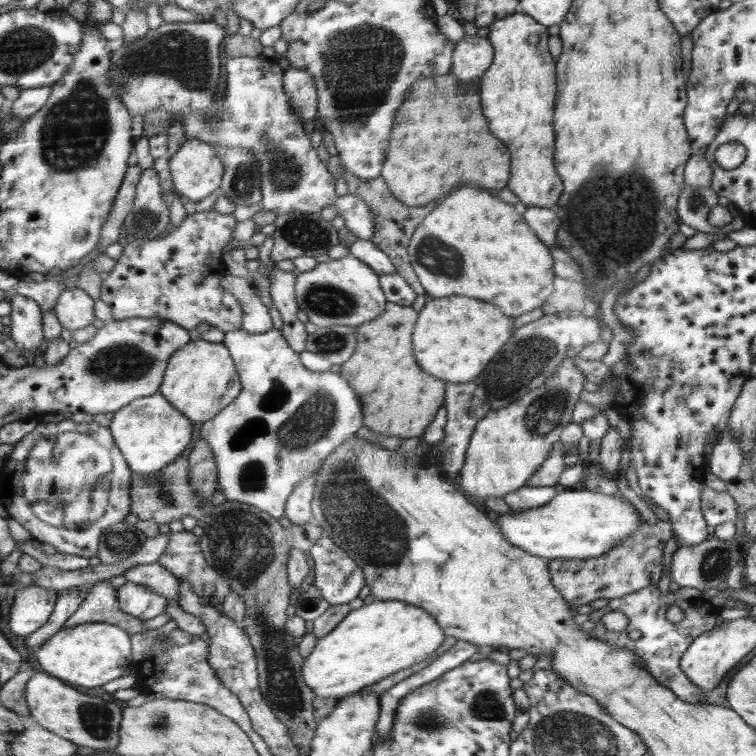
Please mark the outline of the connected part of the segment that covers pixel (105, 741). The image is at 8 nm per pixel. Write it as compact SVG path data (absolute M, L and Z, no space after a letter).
M47 671L37 672L31 679L26 699L39 726L66 737L73 744L95 749L96 752L115 752L121 746L121 728L128 707L124 702L125 708L112 699L82 694L72 687L74 684L68 683Z

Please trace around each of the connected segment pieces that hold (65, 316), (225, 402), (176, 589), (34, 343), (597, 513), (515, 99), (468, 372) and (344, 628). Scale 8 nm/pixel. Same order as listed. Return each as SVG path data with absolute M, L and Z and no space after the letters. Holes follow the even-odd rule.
M67 289L55 308L62 325L73 333L96 322L97 300L85 289Z
M200 339L173 357L165 373L161 393L194 422L216 418L240 394L242 384L229 349L222 343Z
M160 561L134 566L126 571L125 578L130 582L149 586L178 604L182 600L180 580Z
M15 294L12 300L12 336L17 348L34 352L40 348L45 336L45 312L37 300Z
M580 488L559 489L548 504L540 508L495 514L497 523L510 543L536 556L552 559L586 559L605 555L636 534L642 518L638 510L620 493L604 495Z
M514 13L500 20L496 20L488 26L490 32L487 34L487 39L491 41L496 49L496 54L493 58L493 63L490 64L488 70L481 76L480 82L482 83L482 108L486 108L486 116L490 116L490 132L494 132L494 136L498 136L500 140L506 140L506 144L510 144L510 152L514 152L514 180L510 180L510 190L520 198L520 202L524 202L526 207L537 207L554 209L562 194L562 180L560 176L554 171L554 128L552 128L552 118L554 118L554 102L556 102L556 68L554 68L554 58L548 54L548 27L540 24L534 20L533 16L524 13ZM530 36L538 36L540 41L538 44L531 44L528 40Z
M462 295L432 298L420 310L413 332L413 352L426 372L446 382L469 383L496 358L515 330L514 318L490 302Z
M379 599L360 608L351 609L333 631L316 643L314 650L304 658L302 676L305 684L313 690L319 698L346 698L361 692L365 687L372 687L376 682L391 676L412 664L420 663L430 655L440 651L445 642L445 632L437 619L417 605L402 601L381 601Z

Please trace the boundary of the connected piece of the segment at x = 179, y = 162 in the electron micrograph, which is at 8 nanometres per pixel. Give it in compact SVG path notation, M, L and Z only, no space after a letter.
M198 137L187 139L169 166L174 188L186 200L205 200L224 182L225 165L217 147Z

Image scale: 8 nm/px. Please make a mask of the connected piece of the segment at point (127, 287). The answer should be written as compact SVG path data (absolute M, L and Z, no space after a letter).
M216 210L191 215L169 235L154 240L144 238L130 242L119 260L117 268L103 283L102 300L112 306L116 320L136 318L159 318L178 323L190 330L200 324L216 326L223 333L240 330L244 326L245 310L230 291L222 290L225 274L222 246L228 244L236 220L232 215L222 215Z

